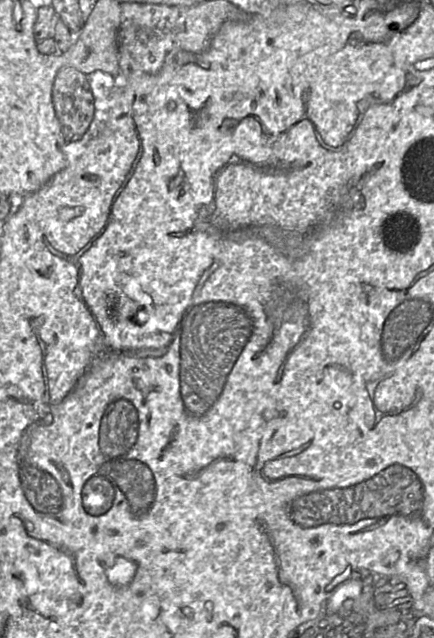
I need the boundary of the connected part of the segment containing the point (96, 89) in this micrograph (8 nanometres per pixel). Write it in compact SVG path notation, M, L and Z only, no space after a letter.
M121 69L118 75L111 75L98 70L87 74L86 77L94 97L95 111L88 130L80 140L84 147L86 147L88 142L97 134L98 121L102 121L102 119L105 118L109 97L113 88L126 84L126 77L121 73Z

